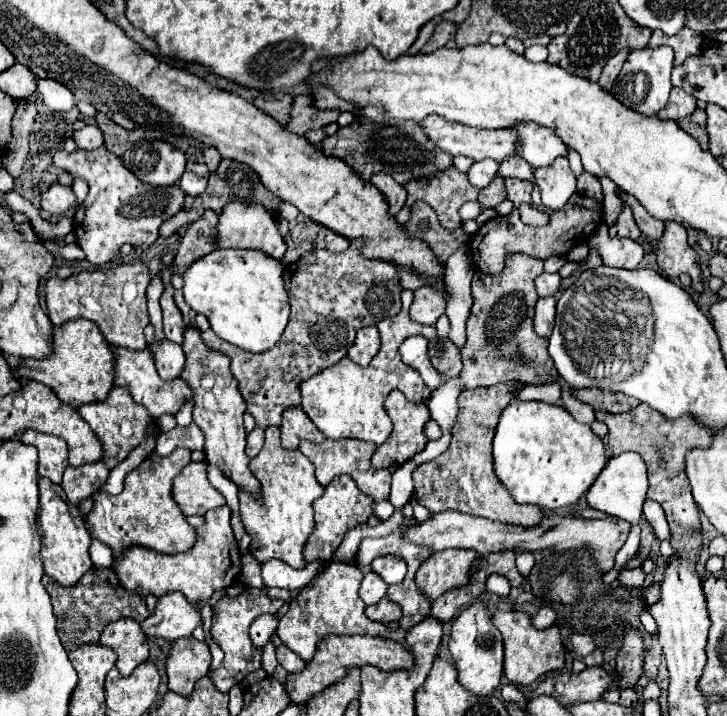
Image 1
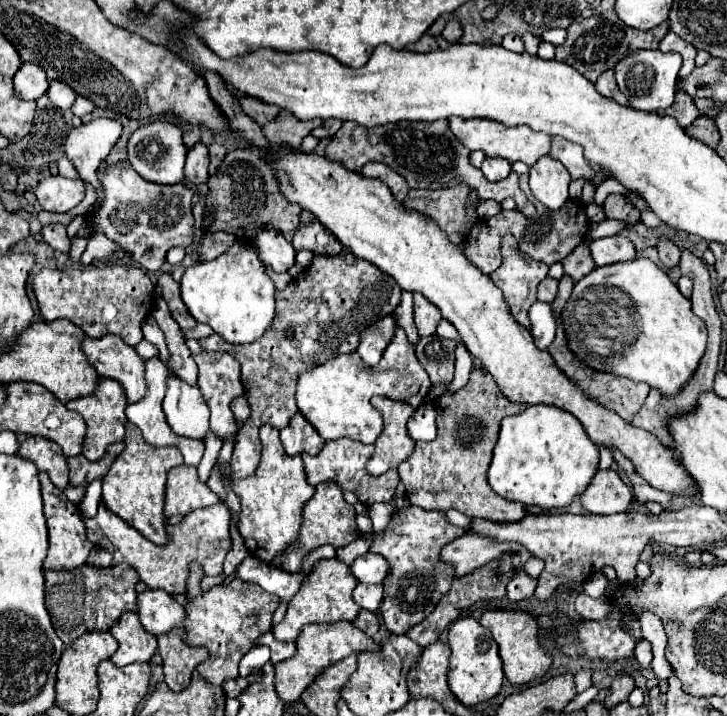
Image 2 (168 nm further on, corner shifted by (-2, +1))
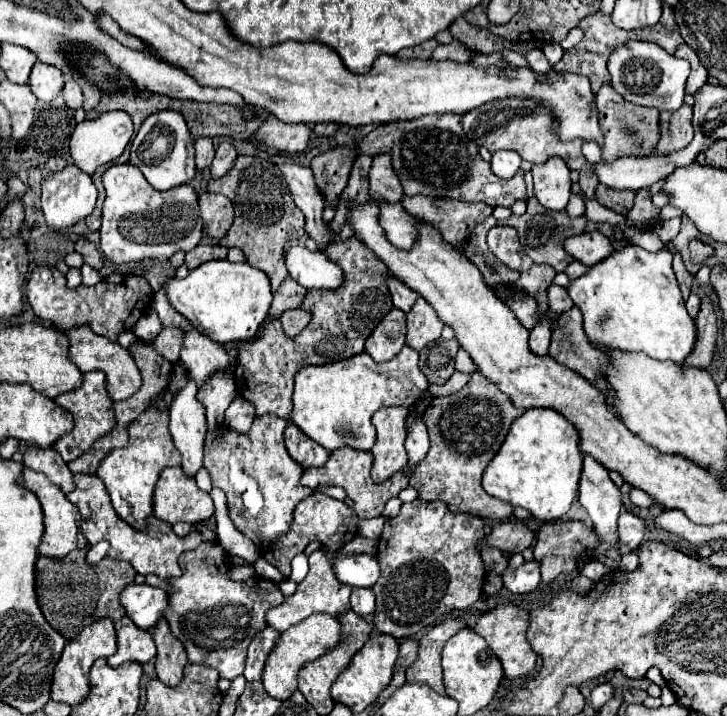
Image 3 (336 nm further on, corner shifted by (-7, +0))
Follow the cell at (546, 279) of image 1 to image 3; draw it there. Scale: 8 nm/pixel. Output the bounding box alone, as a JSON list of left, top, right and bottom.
[547,285,573,315]

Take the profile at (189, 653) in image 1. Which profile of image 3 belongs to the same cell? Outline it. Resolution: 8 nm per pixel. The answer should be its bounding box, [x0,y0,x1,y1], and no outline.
[153,619,187,685]

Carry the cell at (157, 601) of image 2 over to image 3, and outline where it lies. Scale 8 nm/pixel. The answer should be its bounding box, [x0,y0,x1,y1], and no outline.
[121,583,169,631]

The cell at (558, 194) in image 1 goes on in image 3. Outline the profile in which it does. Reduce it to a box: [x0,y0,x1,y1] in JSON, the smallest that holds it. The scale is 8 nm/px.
[533,159,571,211]

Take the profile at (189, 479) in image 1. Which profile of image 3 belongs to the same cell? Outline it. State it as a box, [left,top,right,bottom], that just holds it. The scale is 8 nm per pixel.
[153,467,215,523]

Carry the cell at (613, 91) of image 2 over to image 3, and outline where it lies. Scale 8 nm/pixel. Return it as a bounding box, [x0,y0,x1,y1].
[597,83,659,163]

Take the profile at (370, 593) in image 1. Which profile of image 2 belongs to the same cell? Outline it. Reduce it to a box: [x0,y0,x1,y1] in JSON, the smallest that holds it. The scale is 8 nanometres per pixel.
[352,584,382,612]

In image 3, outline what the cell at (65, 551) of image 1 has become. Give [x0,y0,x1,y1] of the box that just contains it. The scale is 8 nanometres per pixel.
[23,469,89,559]

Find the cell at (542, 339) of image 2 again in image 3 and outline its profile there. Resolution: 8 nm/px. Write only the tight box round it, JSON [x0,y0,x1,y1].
[529,319,551,355]

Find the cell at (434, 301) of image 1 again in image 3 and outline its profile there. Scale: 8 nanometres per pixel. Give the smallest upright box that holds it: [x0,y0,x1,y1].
[407,297,443,351]

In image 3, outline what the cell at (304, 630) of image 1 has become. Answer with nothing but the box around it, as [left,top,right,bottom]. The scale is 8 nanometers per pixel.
[267,551,353,633]

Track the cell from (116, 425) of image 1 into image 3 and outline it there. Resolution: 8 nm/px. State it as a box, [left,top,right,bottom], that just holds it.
[53,371,115,461]

